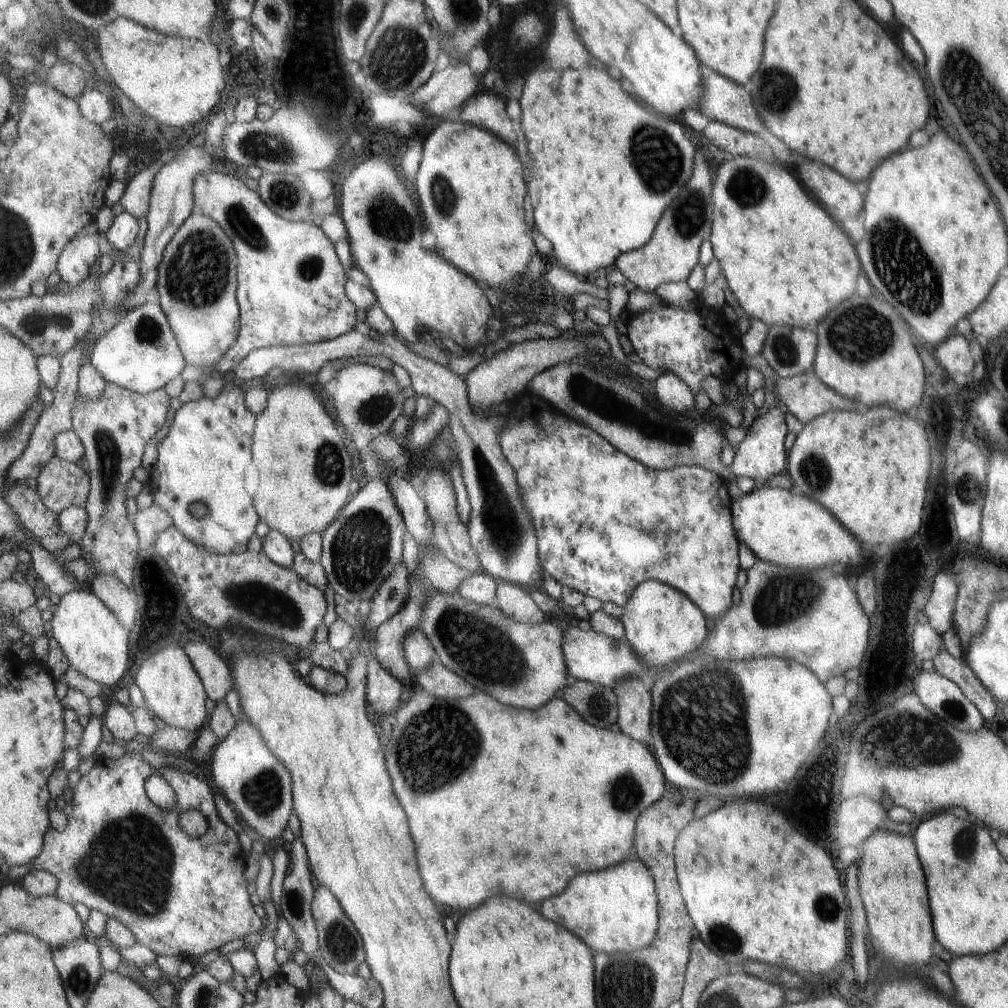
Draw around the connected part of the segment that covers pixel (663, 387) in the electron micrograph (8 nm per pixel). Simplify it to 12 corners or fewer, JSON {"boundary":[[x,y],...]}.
{"boundary":[[666,372],[656,382],[666,407],[680,414],[696,411],[695,391]]}

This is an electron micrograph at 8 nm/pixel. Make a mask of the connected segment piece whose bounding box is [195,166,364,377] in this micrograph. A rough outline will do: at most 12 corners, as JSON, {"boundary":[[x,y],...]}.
{"boundary":[[218,166],[195,199],[238,254],[240,338],[256,350],[363,327],[322,228],[279,216]]}

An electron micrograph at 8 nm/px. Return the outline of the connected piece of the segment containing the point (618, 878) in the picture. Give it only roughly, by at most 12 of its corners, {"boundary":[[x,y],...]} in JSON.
{"boundary":[[635,854],[544,914],[614,954],[652,947],[660,893]]}

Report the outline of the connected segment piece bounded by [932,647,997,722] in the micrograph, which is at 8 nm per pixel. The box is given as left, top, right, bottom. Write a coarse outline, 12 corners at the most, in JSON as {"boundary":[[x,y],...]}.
{"boundary":[[945,647],[935,672],[954,682],[985,721],[996,716],[995,698],[964,659]]}

